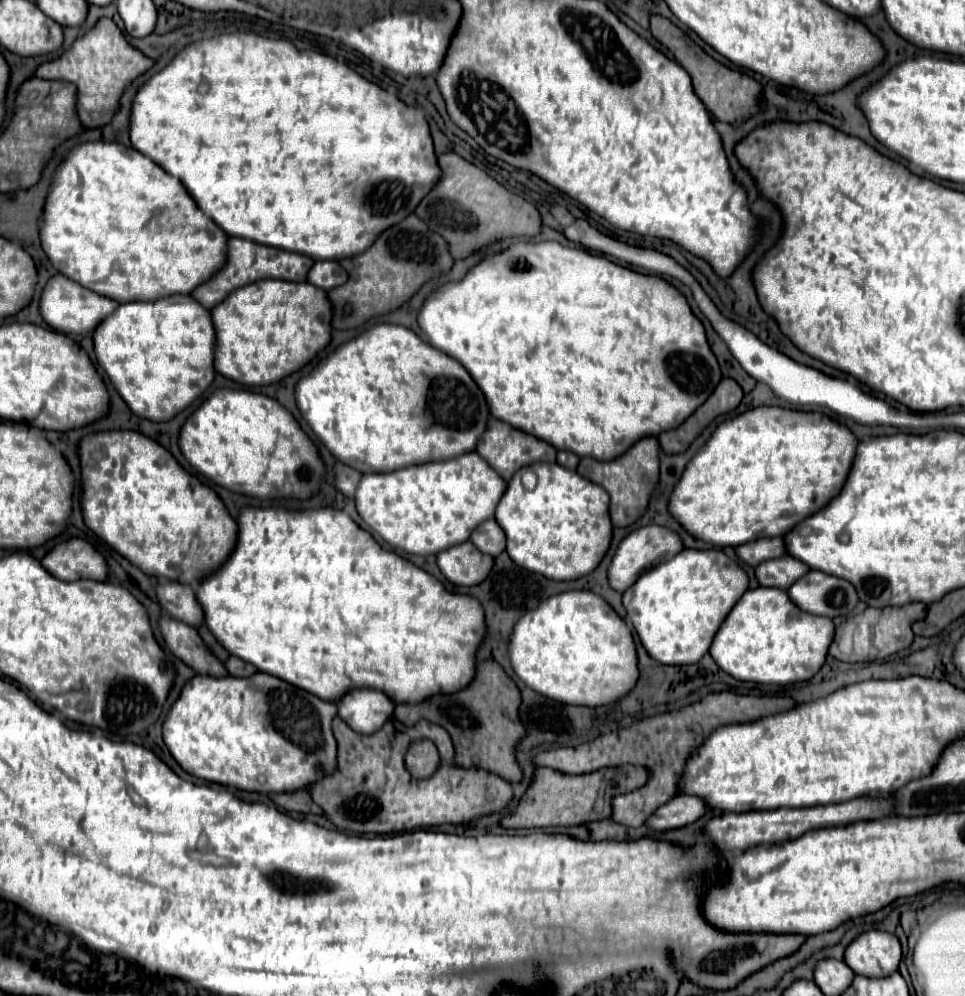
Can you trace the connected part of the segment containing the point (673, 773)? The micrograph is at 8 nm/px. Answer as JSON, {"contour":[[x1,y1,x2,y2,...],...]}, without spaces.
{"contour":[[728,691,710,693,694,705,686,705,678,711,640,719,624,729,598,735,596,739,584,745,578,745,572,749,542,751,536,757,532,757,532,763,546,765,568,775,590,773,600,767,612,767,612,765,638,765,638,767,648,769,650,775,644,787,638,787,624,795,616,795,612,799,610,819,626,827,640,827,660,803,666,803,674,797,676,783,684,769,686,757,690,755,692,749,696,749,704,741,704,737,708,737,708,733,712,733,712,727,728,725,732,721,754,721,756,717,780,713,792,707,794,707,794,701,788,697,752,697,752,695,736,695]]}

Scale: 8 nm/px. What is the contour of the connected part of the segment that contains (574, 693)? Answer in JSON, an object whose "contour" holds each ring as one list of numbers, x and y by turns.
{"contour":[[564,591,526,611,508,641,514,673,532,691,568,705,598,707,626,695,636,679,636,647,630,629,592,591]]}

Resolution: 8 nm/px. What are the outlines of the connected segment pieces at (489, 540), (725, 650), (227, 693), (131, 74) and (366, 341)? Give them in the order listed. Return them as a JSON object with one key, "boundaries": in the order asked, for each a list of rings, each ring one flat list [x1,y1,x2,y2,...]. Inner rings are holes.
{"boundaries":[[[488,519,484,523,480,523,474,531,472,531,472,537,470,541,486,555,500,555,506,547,506,537,504,537,504,531,500,529,500,525,496,525,494,519]],[[756,587,748,589,724,617,710,645,710,655,722,671,738,681,790,685,818,673,832,643,832,633,832,619,796,609,784,589]],[[254,673,250,677,194,675,184,683,178,699,170,707,162,723,162,739,178,765,194,777,244,791,296,791,316,781,320,767,328,773,336,765,336,741,330,729,334,715,336,705,330,701,322,701,268,673]],[[98,19,98,23,78,37,70,49,66,49,58,59,46,61,38,65,34,71,36,77,42,79,62,79,76,85,76,115,78,121,86,129,96,129,110,123,112,115,118,109,118,99,128,85,128,81,136,79,144,71,152,67,152,59,144,57,140,51,130,47,122,37,120,29,114,25,112,19]],[[390,323,374,325,328,353,310,375,298,381,296,405,322,445,360,473,392,471,468,453,490,417,482,391,456,359,424,343,414,331]]]}

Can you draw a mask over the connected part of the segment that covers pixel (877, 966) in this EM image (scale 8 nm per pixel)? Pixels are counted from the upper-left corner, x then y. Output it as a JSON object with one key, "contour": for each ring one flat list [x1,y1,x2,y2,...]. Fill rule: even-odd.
{"contour":[[870,929,860,933,844,951,844,961,860,975,888,975,898,969,902,947,896,935]]}

